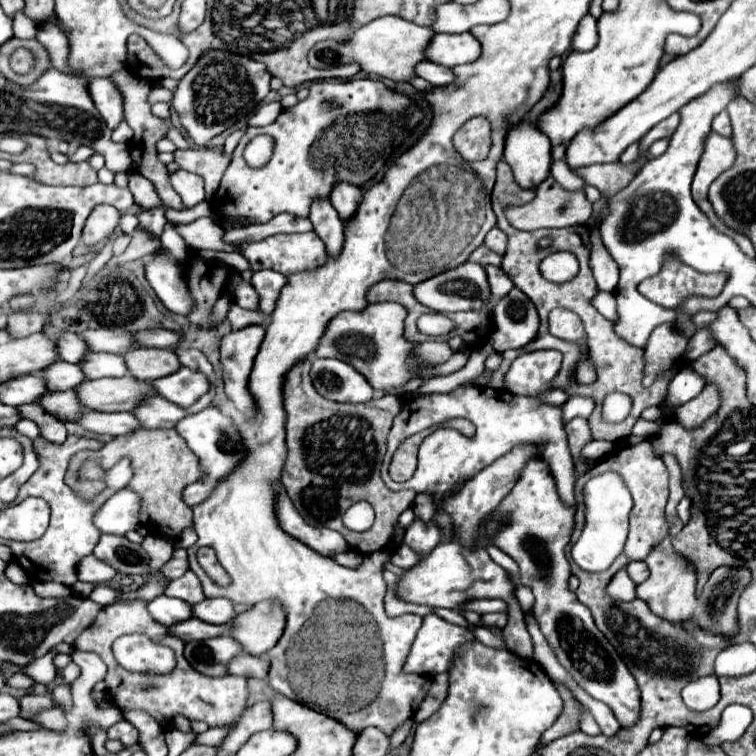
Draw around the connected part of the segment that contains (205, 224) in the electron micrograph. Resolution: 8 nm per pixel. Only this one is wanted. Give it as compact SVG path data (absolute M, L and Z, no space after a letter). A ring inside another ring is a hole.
M203 217L187 225L175 225L177 233L185 239L189 247L197 249L217 249L217 251L237 252L239 248L235 245L223 243L223 227L215 225L211 219Z

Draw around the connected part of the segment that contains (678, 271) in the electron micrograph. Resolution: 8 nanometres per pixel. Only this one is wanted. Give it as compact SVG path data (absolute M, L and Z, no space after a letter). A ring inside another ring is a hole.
M667 259L663 269L655 277L649 277L639 285L639 293L657 305L677 309L679 303L689 295L719 295L723 283L723 273L705 275L683 265L677 259Z

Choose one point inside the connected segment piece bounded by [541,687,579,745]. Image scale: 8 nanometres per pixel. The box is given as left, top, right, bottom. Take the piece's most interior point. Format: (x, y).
(569, 719)

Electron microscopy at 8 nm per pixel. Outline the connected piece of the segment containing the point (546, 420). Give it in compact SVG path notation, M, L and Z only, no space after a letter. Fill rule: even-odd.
M457 387L449 393L433 393L433 395L419 395L403 401L403 409L395 417L391 431L387 438L387 455L381 467L381 477L385 485L393 491L399 489L413 489L417 493L437 493L445 495L455 485L475 477L481 469L491 465L491 461L497 461L499 457L507 455L517 445L531 445L531 443L545 443L545 461L551 467L551 474L557 485L557 493L561 501L567 507L577 507L575 501L575 481L577 473L573 469L573 457L567 443L567 433L563 429L561 421L561 407L551 405L539 405L539 401L531 401L531 397L519 397L505 389L483 389L483 387ZM457 411L457 413L455 413ZM453 417L465 417L469 419L477 431L473 437L463 437L455 429L437 429L431 435L427 435L419 449L419 463L415 469L415 475L405 483L391 481L387 467L391 461L393 451L397 450L404 439L419 433L431 425L439 425ZM435 469L443 469L443 473L435 473Z

